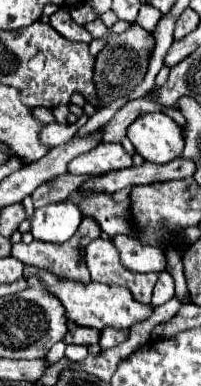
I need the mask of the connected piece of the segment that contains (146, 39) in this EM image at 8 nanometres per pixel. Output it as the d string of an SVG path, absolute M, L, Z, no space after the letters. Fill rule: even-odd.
M92 21L92 23L86 23L84 25L88 29L88 33L94 37L94 39L100 39L100 37L108 37L104 49L98 53L96 57L96 63L94 63L94 87L96 87L96 97L100 101L100 107L106 107L110 105L112 101L116 99L122 99L126 95L130 95L146 77L146 71L148 71L148 61L150 61L150 53L154 49L154 37L152 33L148 33L146 29L138 27L136 23L120 33L120 35L114 35L110 33L110 29L100 21Z

